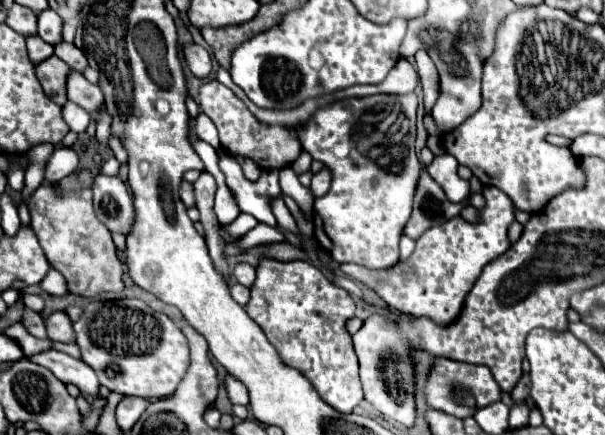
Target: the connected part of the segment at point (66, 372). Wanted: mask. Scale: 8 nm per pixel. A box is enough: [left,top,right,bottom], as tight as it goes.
[30,350,100,396]

